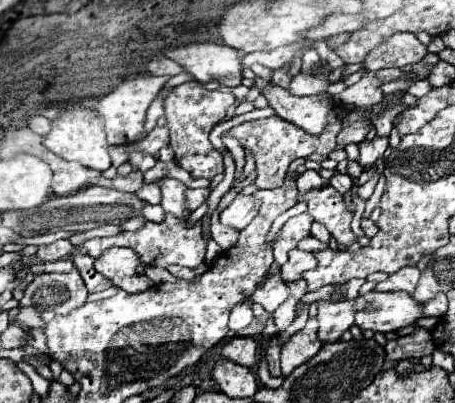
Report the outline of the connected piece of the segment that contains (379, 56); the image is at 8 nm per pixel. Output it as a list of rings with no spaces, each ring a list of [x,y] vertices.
[[[410,32],[394,34],[380,46],[376,46],[364,60],[366,70],[382,70],[392,66],[406,66],[418,64],[428,56],[428,48]]]

